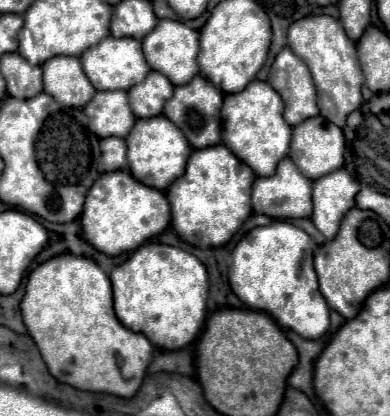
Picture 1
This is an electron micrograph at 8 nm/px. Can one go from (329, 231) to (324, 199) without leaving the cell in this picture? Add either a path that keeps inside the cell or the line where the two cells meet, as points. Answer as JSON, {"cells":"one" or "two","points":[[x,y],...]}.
{"cells":"one","points":[[326,224],[317,211]]}

